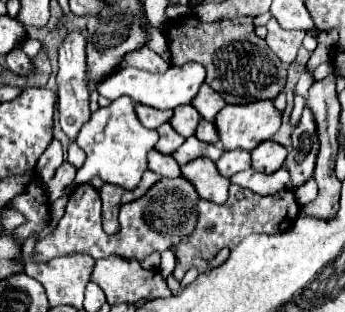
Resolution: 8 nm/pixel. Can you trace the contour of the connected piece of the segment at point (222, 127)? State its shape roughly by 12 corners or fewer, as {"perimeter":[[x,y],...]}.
{"perimeter":[[272,99],[226,105],[214,123],[224,149],[252,151],[274,137]]}

